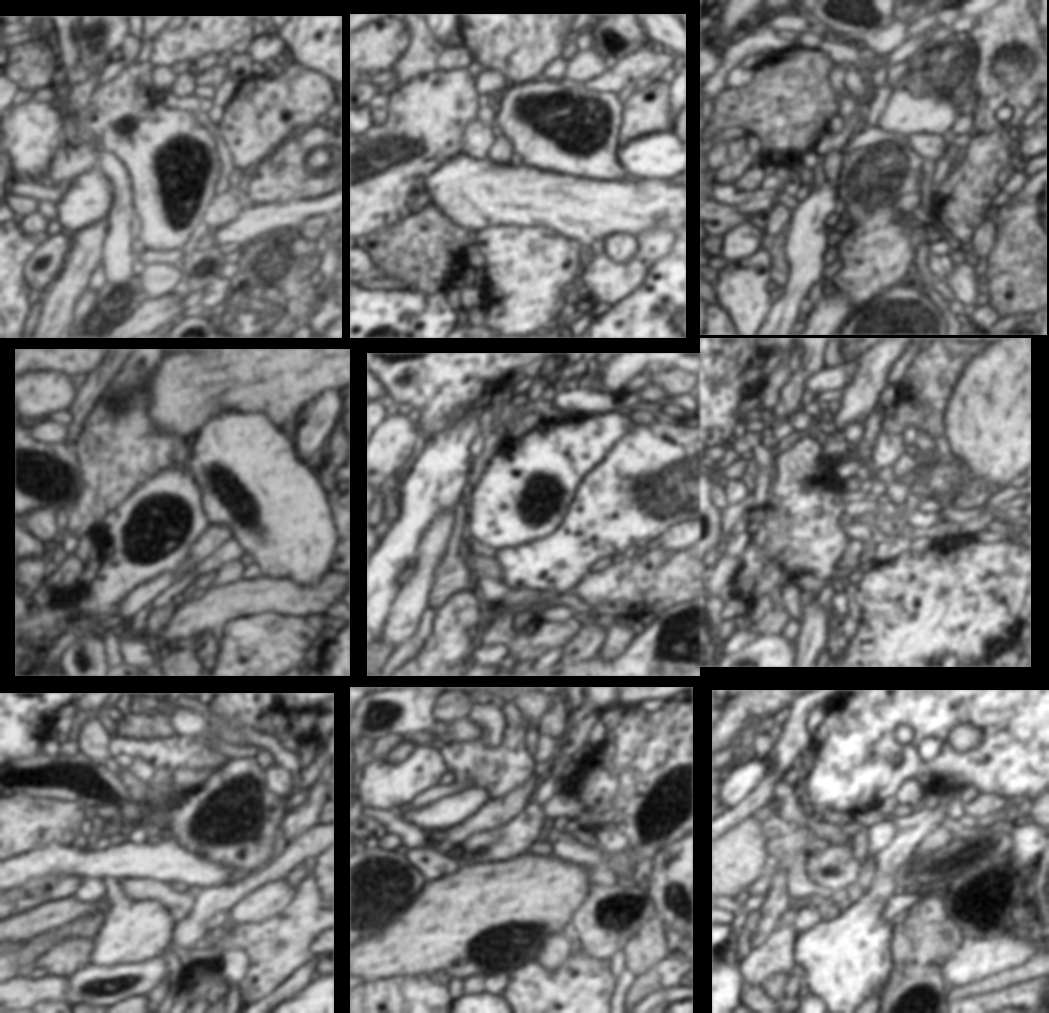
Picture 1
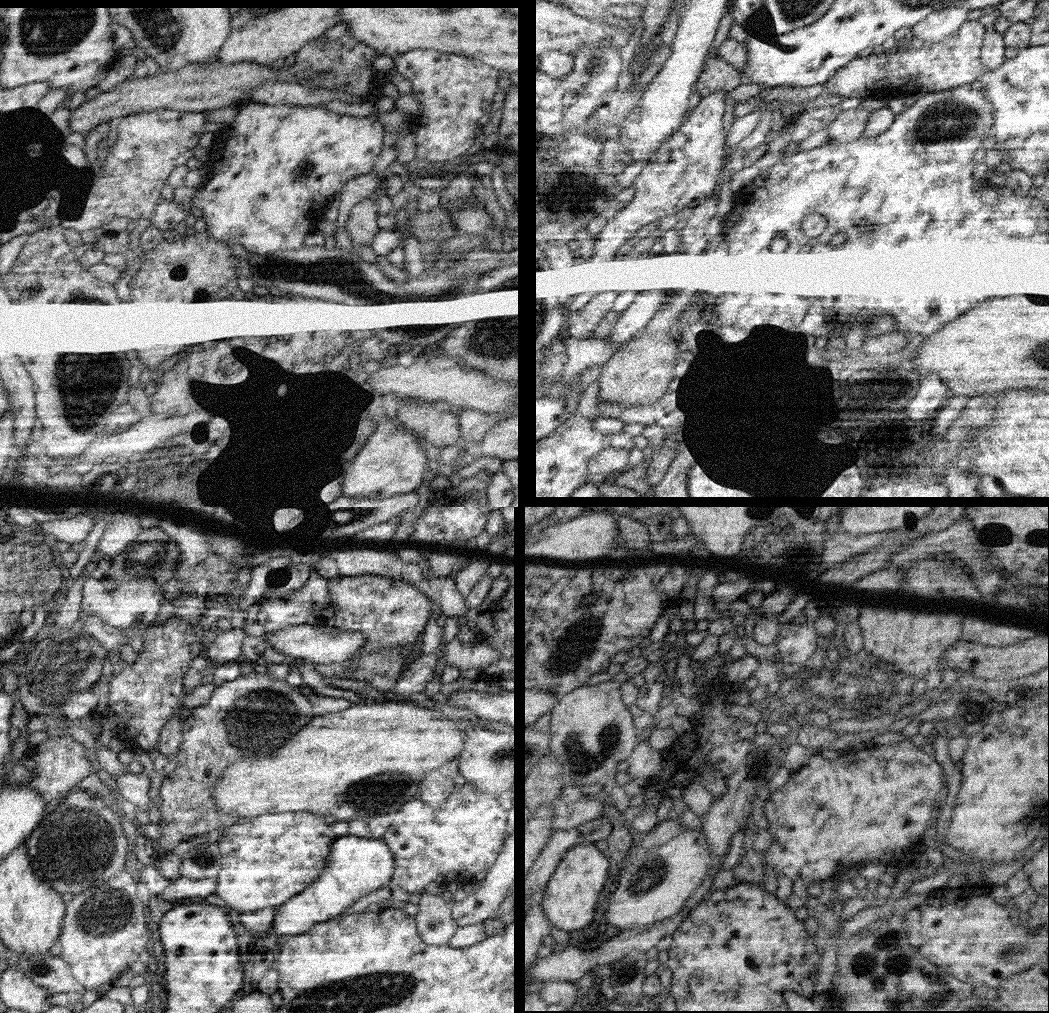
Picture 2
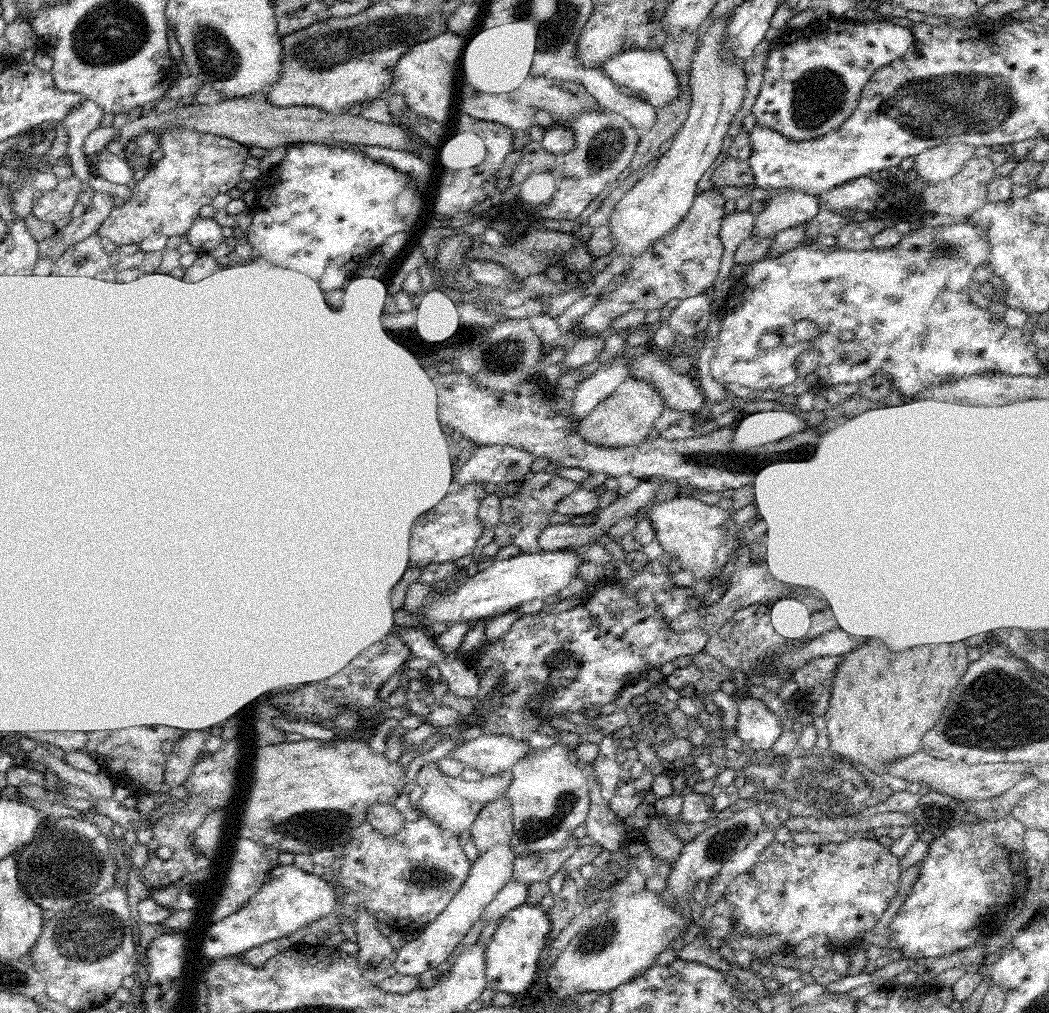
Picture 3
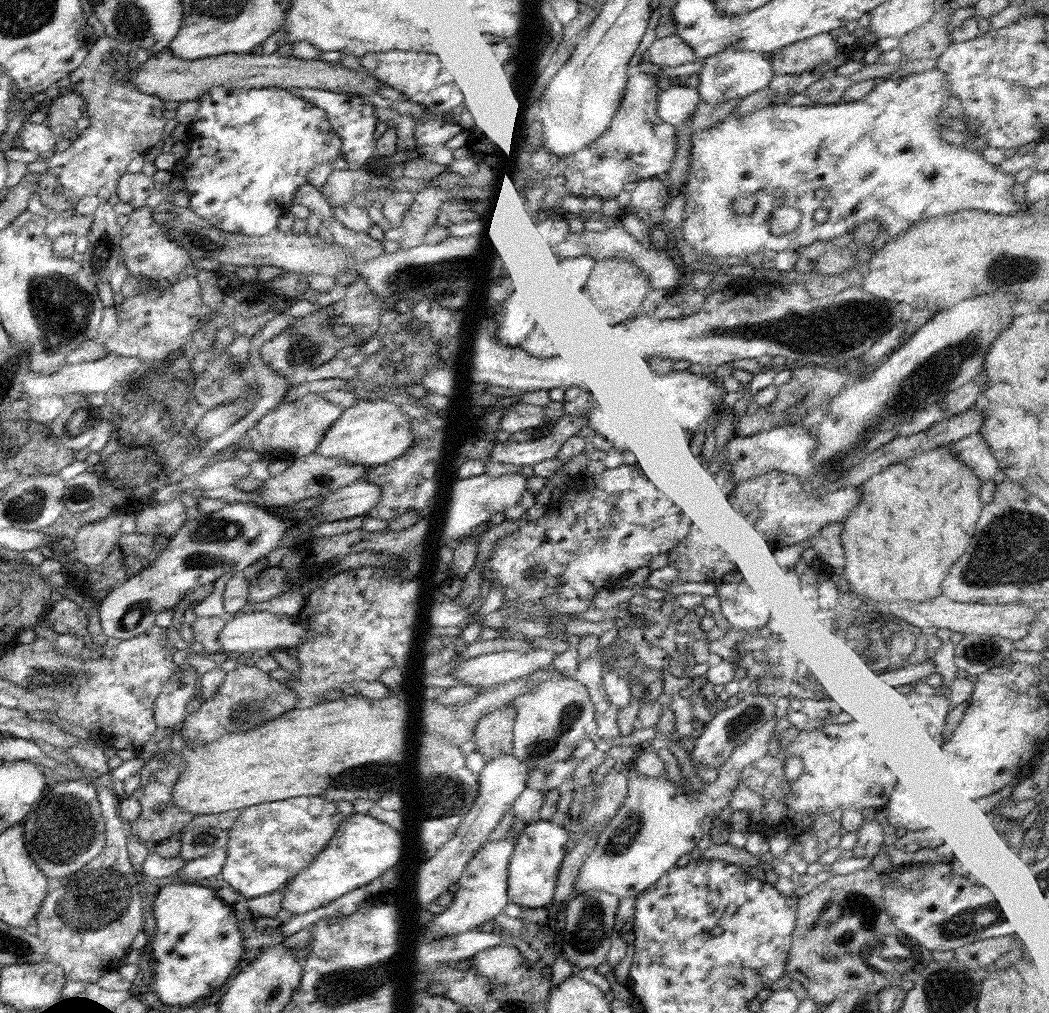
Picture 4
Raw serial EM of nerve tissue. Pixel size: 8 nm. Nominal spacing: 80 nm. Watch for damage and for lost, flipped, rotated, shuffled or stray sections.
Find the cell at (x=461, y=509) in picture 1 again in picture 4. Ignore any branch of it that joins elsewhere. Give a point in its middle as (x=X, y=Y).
(x=669, y=51)

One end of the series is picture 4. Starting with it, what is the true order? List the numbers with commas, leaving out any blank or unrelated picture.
4, 3, 2, 1

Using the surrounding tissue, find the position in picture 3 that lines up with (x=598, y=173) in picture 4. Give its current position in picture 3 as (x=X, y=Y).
(x=646, y=287)

